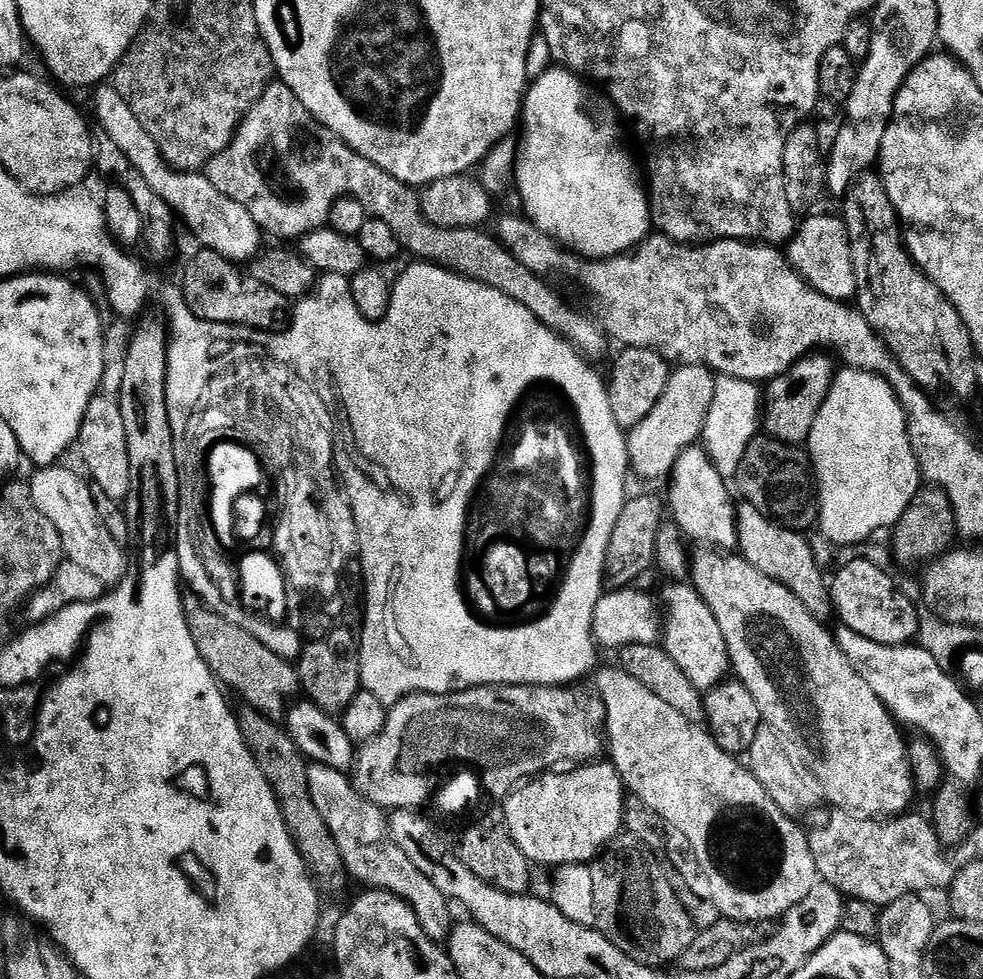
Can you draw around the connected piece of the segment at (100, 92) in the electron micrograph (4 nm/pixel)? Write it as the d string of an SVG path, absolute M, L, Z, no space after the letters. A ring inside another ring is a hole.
M100 86L95 89L96 92L96 120L104 127L103 135L114 141L118 148L125 154L131 167L146 180L150 189L154 190L160 198L164 199L172 211L182 221L188 223L188 228L201 240L205 249L217 252L225 256L227 260L233 262L251 261L260 255L262 245L260 245L260 236L262 230L254 222L254 218L246 210L246 206L242 206L238 202L234 202L230 198L226 198L226 194L222 194L214 186L214 182L208 180L207 175L200 172L177 172L171 167L164 158L164 153L160 150L160 145L156 143L156 139L149 134L144 128L144 123L140 121L134 114L134 110L130 110L128 103L118 94L118 90L114 86Z

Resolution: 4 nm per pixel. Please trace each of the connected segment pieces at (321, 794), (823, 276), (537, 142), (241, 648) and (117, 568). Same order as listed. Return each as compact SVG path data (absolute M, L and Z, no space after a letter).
M309 763L308 781L310 782L310 798L314 798L314 806L318 806L318 814L322 814L326 826L330 826L330 834L334 834L334 842L338 842L338 850L342 850L342 862L346 866L349 877L360 884L368 884L369 889L389 892L402 898L414 910L422 930L430 939L437 942L447 941L452 933L453 905L444 897L442 890L402 854L402 850L393 842L387 829L388 816L385 809L356 792L353 781L345 773L334 770L330 766Z
M809 215L799 221L796 232L786 244L788 263L810 287L818 290L818 294L826 294L826 298L835 300L851 301L856 295L856 275L848 228L839 215L816 215Z
M563 66L549 67L548 71L539 73L531 81L528 94L524 97L522 113L524 141L521 139L518 144L516 167L514 169L514 188L516 184L517 190L520 191L520 200L524 203L523 215L531 220L534 226L538 226L538 230L542 230L551 240L556 241L567 251L575 252L577 256L583 256L586 260L611 260L613 256L623 256L631 253L633 249L648 239L654 228L653 211L649 193L646 191L644 184L643 186L640 185L640 176L636 173L636 164L624 153L624 148L620 145L620 128L616 125L617 117L613 115L609 105L603 99L601 99L602 101L595 100L588 93L588 88L583 82L585 83L577 73Z
M184 596L184 613L190 634L194 637L194 646L198 646L198 654L202 654L206 666L210 666L221 685L225 689L233 688L241 692L244 695L243 703L258 710L258 714L277 722L283 721L301 691L300 676L295 667L274 654L274 650L266 650L266 646L262 646L254 634L246 634L242 626L234 626L234 622L226 622L222 614L206 608L197 596Z
M44 466L33 474L30 487L34 506L38 506L38 510L50 518L50 522L54 522L54 530L58 530L62 538L67 559L78 562L78 566L95 574L106 586L115 586L129 575L125 545L119 544L100 521L89 481L83 476L84 481L78 473L68 468L60 467Z

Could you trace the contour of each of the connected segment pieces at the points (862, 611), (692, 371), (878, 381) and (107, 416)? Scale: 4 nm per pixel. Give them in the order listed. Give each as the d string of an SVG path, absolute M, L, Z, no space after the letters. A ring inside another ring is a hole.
M852 560L844 564L830 580L830 595L835 615L840 616L843 627L870 638L870 642L882 642L886 646L913 643L920 635L921 613L916 612L912 600L900 593L900 588L872 560Z
M701 364L679 365L669 375L666 390L662 398L658 398L658 406L654 406L654 410L627 433L626 459L635 475L637 472L644 480L671 477L672 467L680 455L704 435L704 423L710 414L710 406L716 401L716 382L712 369L703 368Z
M841 367L832 380L832 389L828 392L826 402L822 402L822 410L814 422L814 430L810 430L806 441L806 451L812 458L814 469L814 479L818 485L818 495L820 498L820 519L818 521L819 531L824 531L824 536L828 540L833 540L836 544L860 544L863 540L871 538L875 532L880 532L883 528L887 530L895 529L896 523L906 514L912 499L922 487L922 477L920 475L920 463L910 446L908 437L908 420L904 417L904 408L900 405L900 399L896 397L896 392L880 376L875 376L873 372L863 372L861 368Z
M97 394L91 400L87 408L86 418L83 419L78 449L86 468L90 472L89 477L99 491L109 494L117 502L134 490L134 473L130 464L129 444L126 438L125 419L122 418L120 401Z

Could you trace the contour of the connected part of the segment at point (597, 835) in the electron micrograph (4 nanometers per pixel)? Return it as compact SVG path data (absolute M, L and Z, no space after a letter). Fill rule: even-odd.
M589 762L571 770L553 770L535 777L521 784L503 804L510 834L518 842L518 850L533 865L588 864L622 832L626 789L624 779L611 762Z

